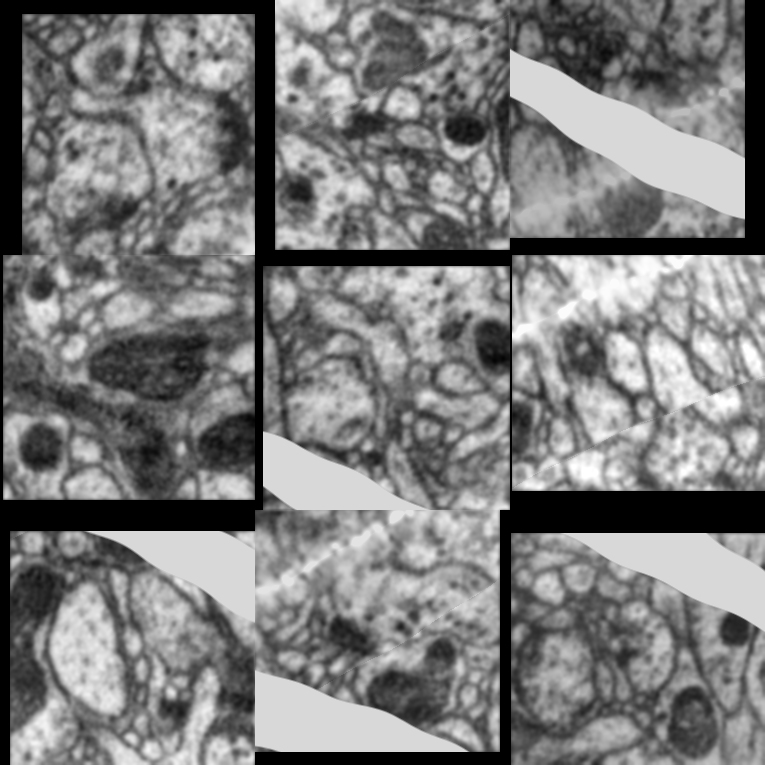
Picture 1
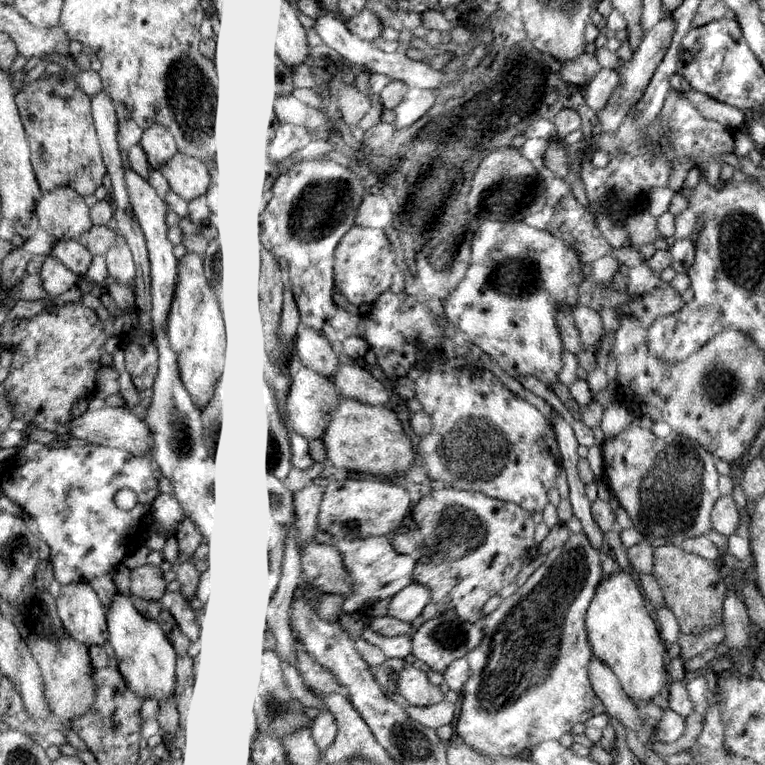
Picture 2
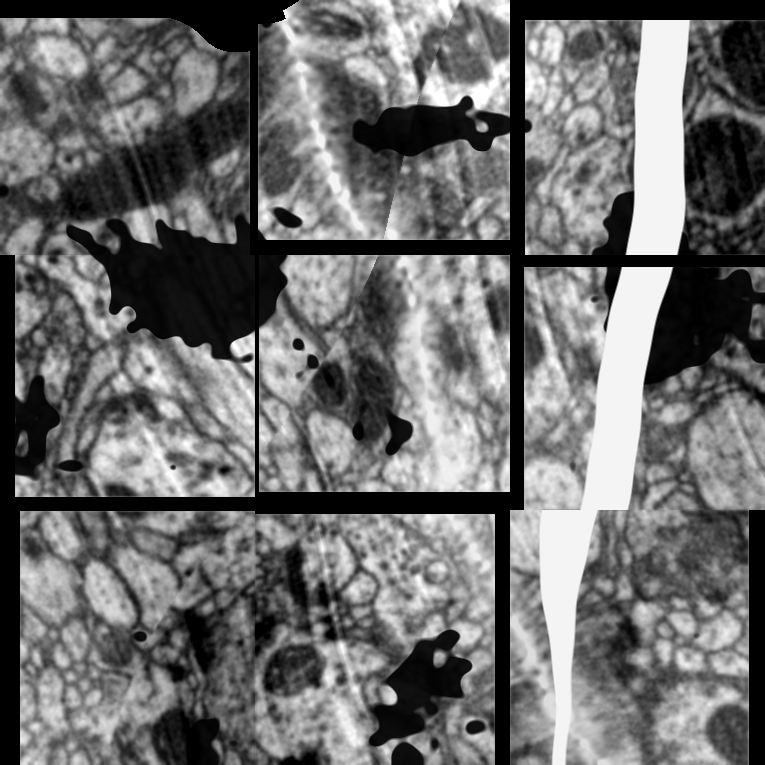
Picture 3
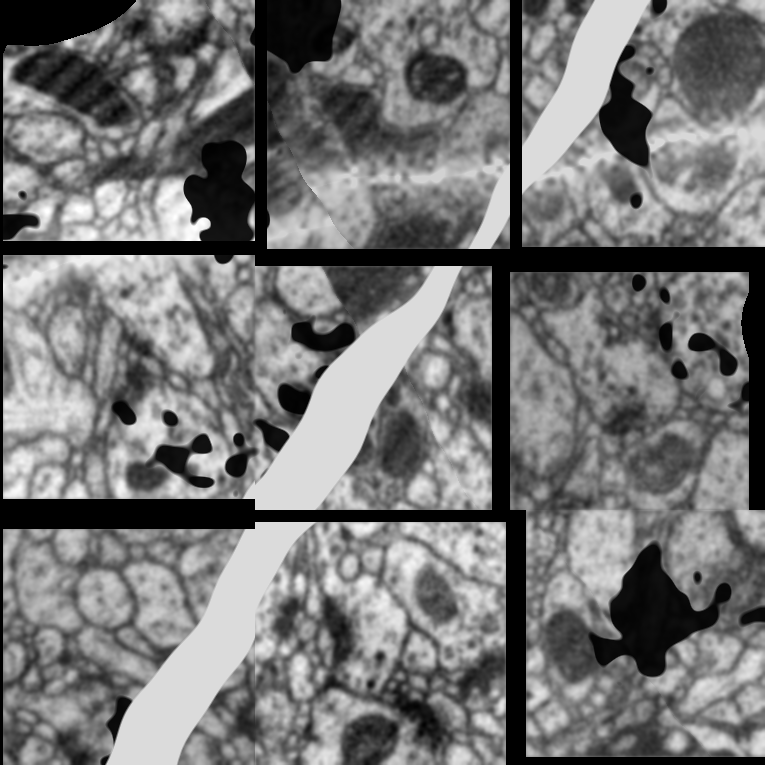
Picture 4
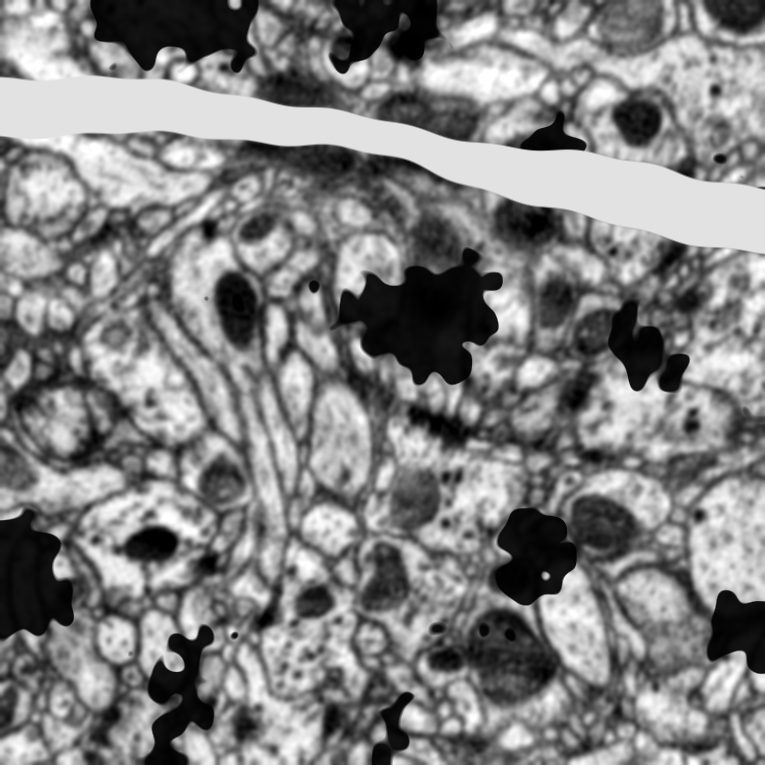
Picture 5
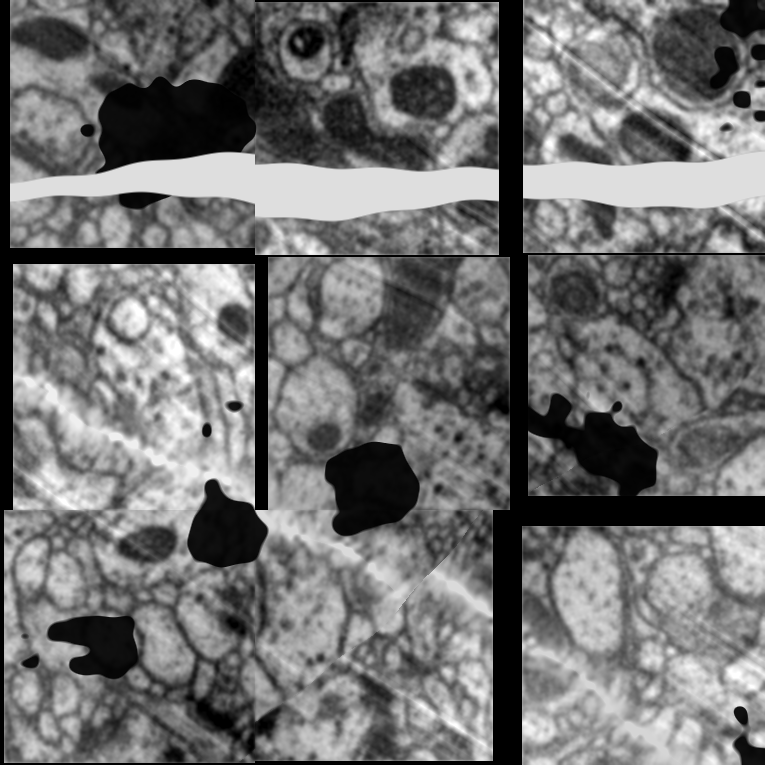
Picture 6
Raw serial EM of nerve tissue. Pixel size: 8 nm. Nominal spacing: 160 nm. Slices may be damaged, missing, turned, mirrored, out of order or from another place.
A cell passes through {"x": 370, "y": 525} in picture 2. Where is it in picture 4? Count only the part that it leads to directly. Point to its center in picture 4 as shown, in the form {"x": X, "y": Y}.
{"x": 350, "y": 505}

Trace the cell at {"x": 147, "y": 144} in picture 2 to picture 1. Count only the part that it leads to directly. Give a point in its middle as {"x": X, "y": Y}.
{"x": 457, "y": 378}

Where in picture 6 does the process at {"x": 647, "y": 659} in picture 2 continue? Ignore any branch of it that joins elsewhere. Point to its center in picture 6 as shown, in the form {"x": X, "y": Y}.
{"x": 588, "y": 590}

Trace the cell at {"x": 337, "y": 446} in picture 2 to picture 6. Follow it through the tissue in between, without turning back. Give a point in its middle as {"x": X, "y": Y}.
{"x": 317, "y": 406}

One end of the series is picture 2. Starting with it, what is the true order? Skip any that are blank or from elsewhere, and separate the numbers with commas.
2, 1, 5, 6, 4, 3

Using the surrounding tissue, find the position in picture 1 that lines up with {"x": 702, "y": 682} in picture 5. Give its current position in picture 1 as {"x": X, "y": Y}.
{"x": 224, "y": 694}

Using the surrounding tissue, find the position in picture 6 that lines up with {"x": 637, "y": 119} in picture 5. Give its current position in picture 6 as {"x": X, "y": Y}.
{"x": 599, "y": 155}

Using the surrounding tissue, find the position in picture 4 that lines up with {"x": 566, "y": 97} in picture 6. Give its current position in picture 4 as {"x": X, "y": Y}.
{"x": 547, "y": 85}

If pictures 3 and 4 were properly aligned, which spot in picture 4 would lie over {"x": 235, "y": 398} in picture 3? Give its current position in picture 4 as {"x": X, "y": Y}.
{"x": 214, "y": 346}

